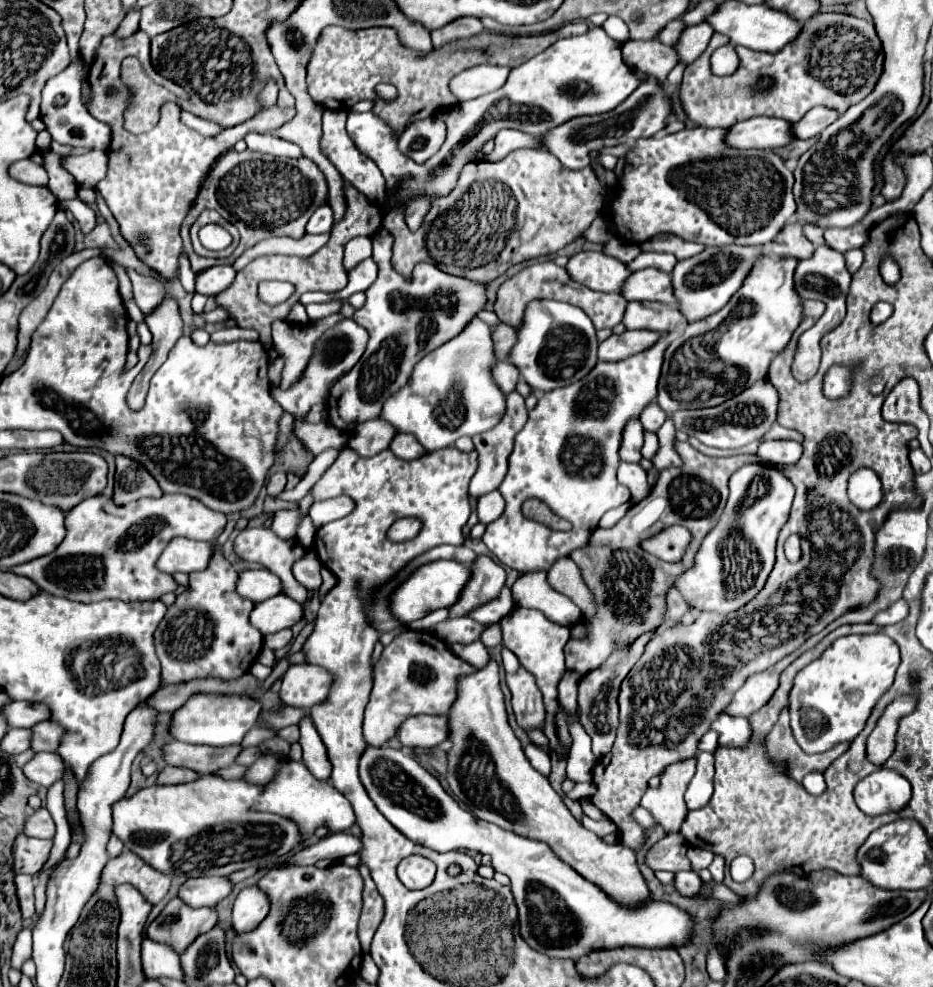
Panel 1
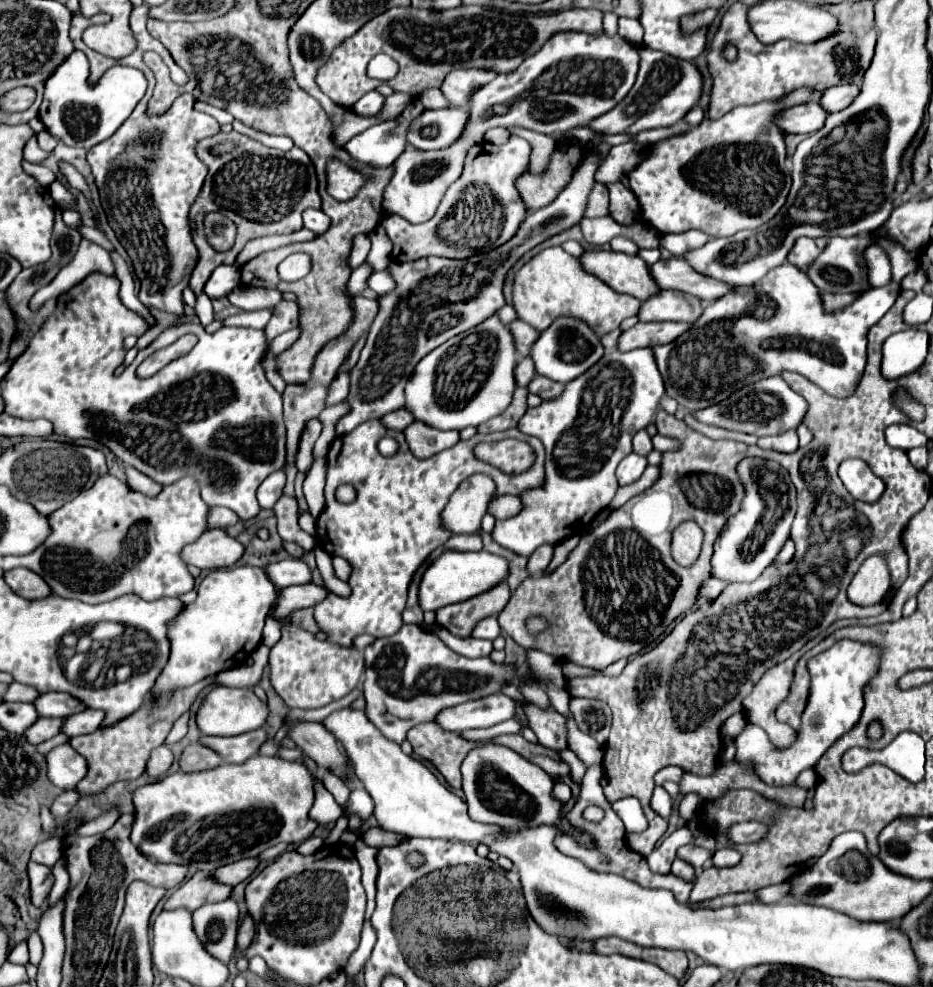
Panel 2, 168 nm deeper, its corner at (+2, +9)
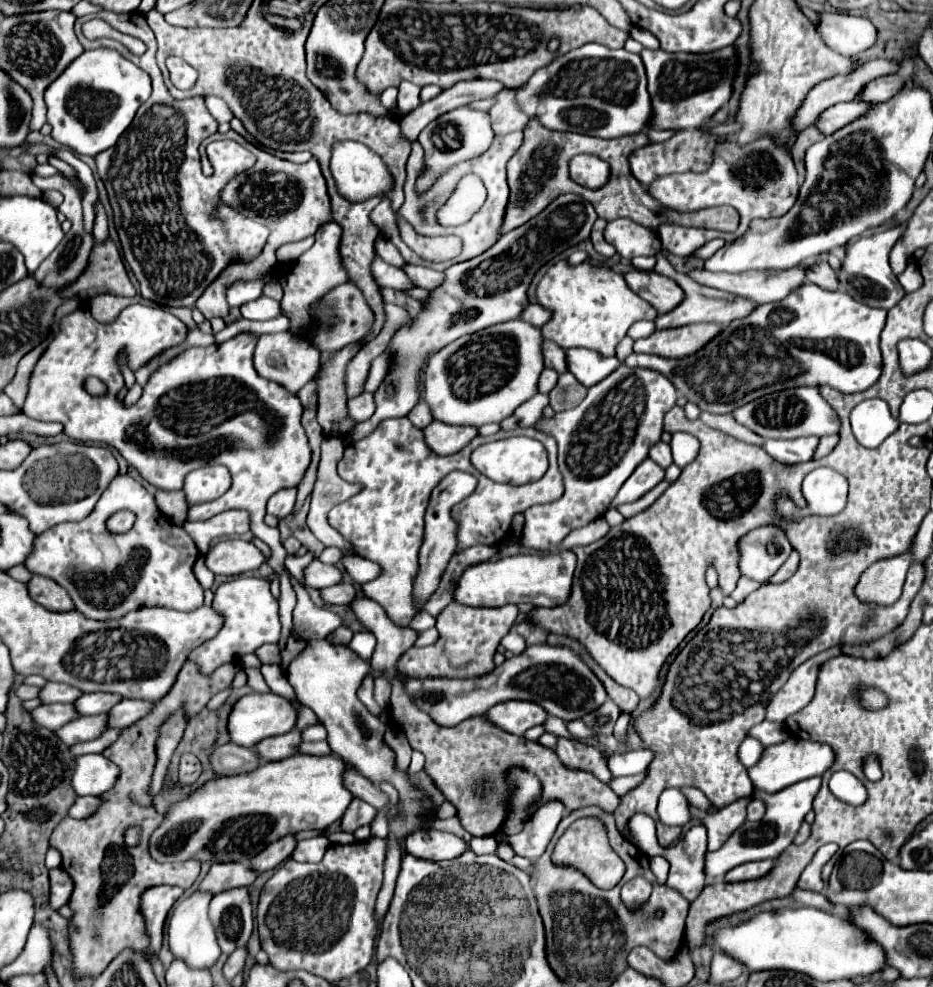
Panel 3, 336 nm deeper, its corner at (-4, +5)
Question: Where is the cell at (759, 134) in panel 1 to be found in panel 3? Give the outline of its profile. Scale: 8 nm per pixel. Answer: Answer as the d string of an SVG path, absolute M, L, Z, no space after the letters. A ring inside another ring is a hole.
M843 102L843 104L835 104L833 108L827 108L825 112L821 112L821 116L815 120L815 126L819 132L833 134L837 128L843 128L845 124L853 122L855 118L863 116L869 110L869 104L865 102Z

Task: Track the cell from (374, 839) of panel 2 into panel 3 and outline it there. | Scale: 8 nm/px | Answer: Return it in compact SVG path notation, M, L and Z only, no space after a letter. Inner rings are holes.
M427 830L413 832L405 838L405 852L425 860L451 860L461 856L467 850L467 844L449 832Z

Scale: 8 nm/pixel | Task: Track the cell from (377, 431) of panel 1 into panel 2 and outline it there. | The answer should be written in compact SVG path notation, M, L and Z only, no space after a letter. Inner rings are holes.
M399 408L399 410L383 416L383 424L387 424L387 428L393 428L393 430L405 430L413 420L415 418L407 408Z

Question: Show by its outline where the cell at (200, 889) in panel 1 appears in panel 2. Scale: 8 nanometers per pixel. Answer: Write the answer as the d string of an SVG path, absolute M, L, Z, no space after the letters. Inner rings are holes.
M247 858L247 860L239 860L235 864L227 864L227 866L219 868L213 876L217 880L223 880L225 884L235 886L235 884L243 882L245 878L249 878L257 866L259 866L259 858Z

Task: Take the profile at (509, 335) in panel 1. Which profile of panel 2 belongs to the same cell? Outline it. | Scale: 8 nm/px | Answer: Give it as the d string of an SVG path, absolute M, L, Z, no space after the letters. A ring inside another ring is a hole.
M515 320L513 324L509 324L511 332L515 332L515 344L517 344L517 352L521 358L531 354L531 346L535 344L535 340L539 338L539 332L535 328L531 328L527 322L523 320Z

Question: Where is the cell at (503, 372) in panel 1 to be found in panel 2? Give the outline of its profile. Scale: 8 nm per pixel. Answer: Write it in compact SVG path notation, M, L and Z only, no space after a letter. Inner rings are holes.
M523 358L519 362L519 368L515 370L515 376L517 376L517 386L527 386L533 378L535 378L535 364L531 358Z

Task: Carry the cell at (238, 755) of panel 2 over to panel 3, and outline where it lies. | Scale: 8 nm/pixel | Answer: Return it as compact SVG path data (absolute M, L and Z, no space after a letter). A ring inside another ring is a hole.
M291 730L281 736L273 736L269 740L261 740L261 744L253 746L253 752L261 756L261 762L271 762L271 760L283 760L293 754L297 754L297 748L301 744L301 732Z

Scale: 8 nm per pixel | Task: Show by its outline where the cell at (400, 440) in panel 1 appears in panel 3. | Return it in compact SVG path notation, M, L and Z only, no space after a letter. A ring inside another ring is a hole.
M435 420L423 430L423 434L425 434L425 444L429 444L429 450L445 456L445 454L453 454L465 448L477 436L477 428L449 426Z

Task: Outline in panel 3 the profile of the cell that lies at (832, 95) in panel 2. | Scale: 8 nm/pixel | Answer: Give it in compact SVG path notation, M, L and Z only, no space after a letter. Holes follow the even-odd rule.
M887 74L887 76L879 76L875 80L871 80L869 84L865 84L865 88L859 92L857 100L865 102L865 104L879 104L889 100L895 92L899 92L899 88L905 84L905 78L899 74Z

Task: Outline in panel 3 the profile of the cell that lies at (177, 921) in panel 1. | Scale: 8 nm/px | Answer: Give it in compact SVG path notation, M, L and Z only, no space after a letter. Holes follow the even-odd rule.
M213 864L199 884L201 892L225 892L229 888L243 888L251 886L253 880L257 878L255 872L251 872L245 864Z

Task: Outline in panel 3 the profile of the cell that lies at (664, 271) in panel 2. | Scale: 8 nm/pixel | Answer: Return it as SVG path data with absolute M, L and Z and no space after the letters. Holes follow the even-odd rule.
M797 266L791 270L779 272L745 272L745 274L717 274L703 268L695 268L687 272L689 278L705 284L709 288L717 288L729 292L733 296L745 296L757 304L779 302L793 288L805 282L805 266Z

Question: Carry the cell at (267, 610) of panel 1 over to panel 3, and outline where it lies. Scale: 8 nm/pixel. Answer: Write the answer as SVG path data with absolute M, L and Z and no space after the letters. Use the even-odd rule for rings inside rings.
M335 584L321 590L321 598L327 604L349 604L355 598L353 584Z

